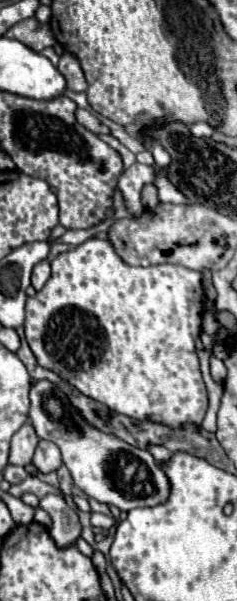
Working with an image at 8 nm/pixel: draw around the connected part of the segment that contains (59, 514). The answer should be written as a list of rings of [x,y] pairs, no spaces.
[[[45,495],[39,507],[45,509],[53,519],[51,537],[55,537],[59,545],[75,545],[77,537],[81,535],[81,525],[75,509],[69,507],[61,495]]]

